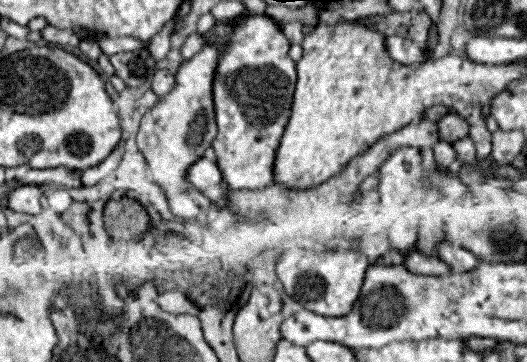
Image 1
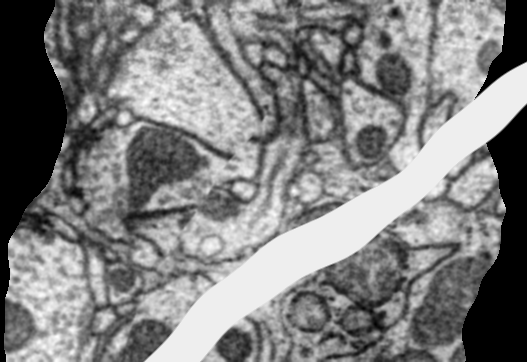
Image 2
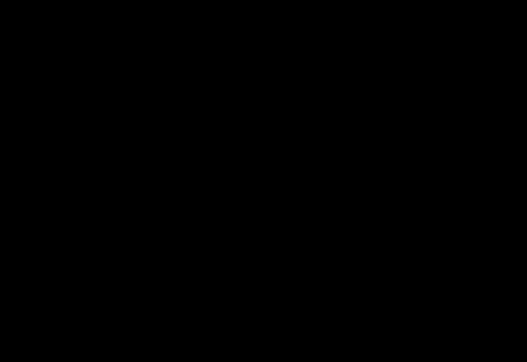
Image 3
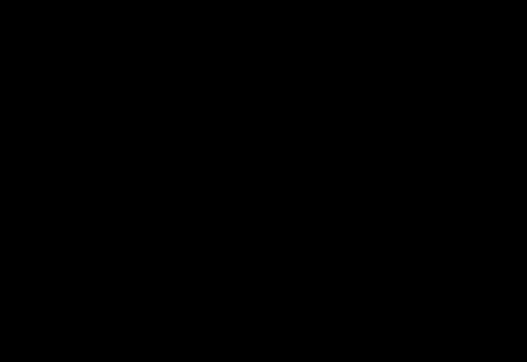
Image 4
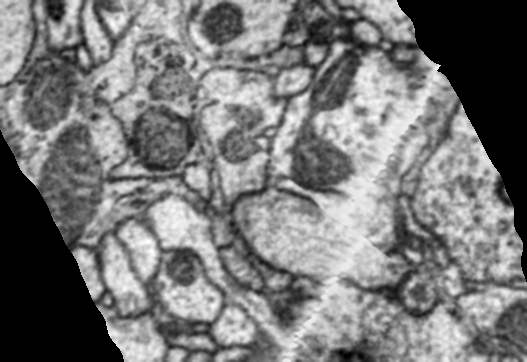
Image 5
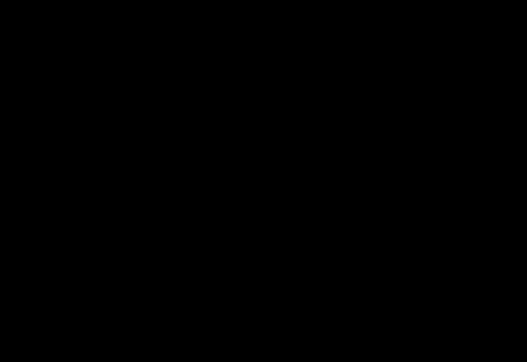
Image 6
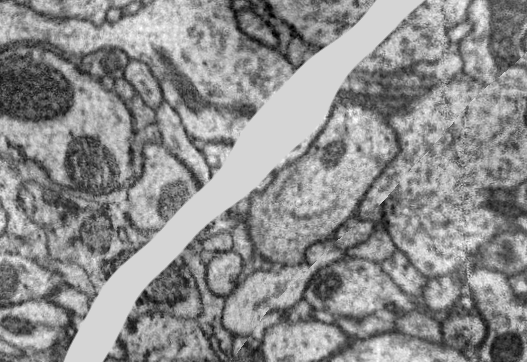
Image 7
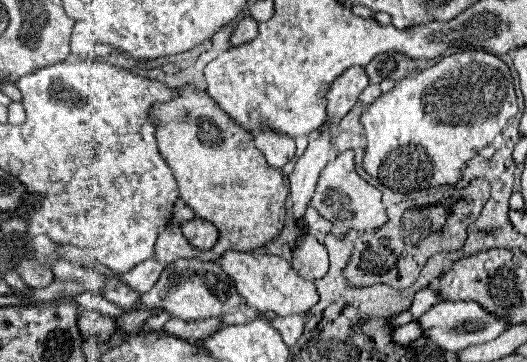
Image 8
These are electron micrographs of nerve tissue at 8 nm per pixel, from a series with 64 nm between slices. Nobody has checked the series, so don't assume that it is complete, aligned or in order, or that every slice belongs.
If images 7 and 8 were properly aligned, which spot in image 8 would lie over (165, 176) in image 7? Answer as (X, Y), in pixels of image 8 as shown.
(339, 175)

